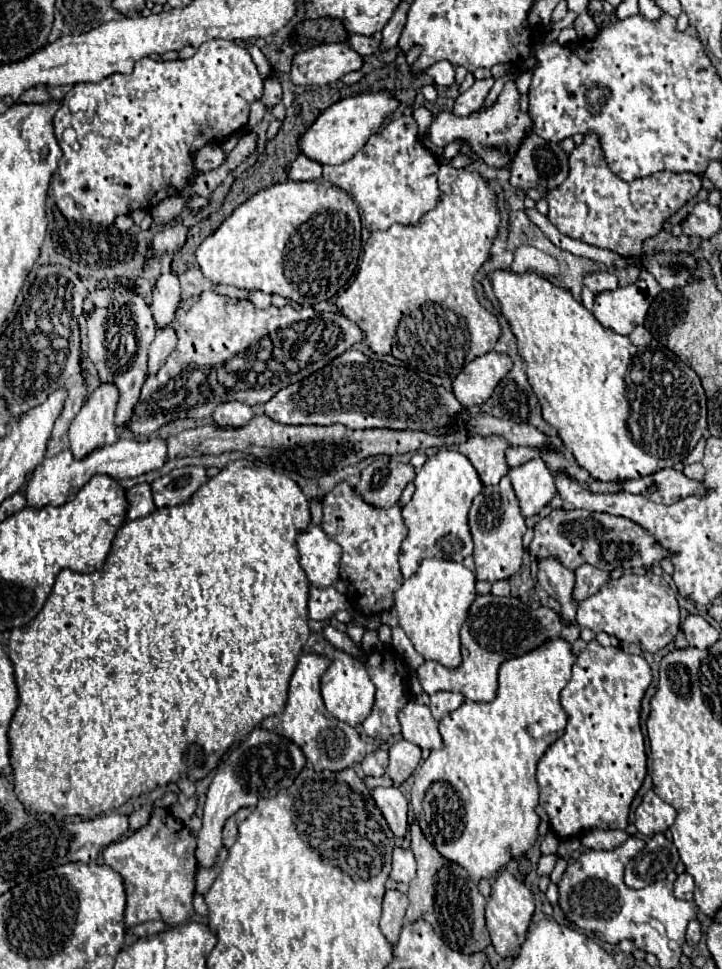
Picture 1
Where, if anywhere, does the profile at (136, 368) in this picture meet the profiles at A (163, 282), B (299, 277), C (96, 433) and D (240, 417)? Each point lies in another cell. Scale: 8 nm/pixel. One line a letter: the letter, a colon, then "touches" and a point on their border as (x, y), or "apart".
A: touches (153, 316)
B: apart
C: touches (116, 401)
D: apart

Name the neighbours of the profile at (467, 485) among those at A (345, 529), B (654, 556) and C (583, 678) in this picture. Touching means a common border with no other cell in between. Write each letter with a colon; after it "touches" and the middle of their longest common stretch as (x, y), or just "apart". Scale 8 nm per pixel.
A: touches (401, 542)
B: apart
C: apart

